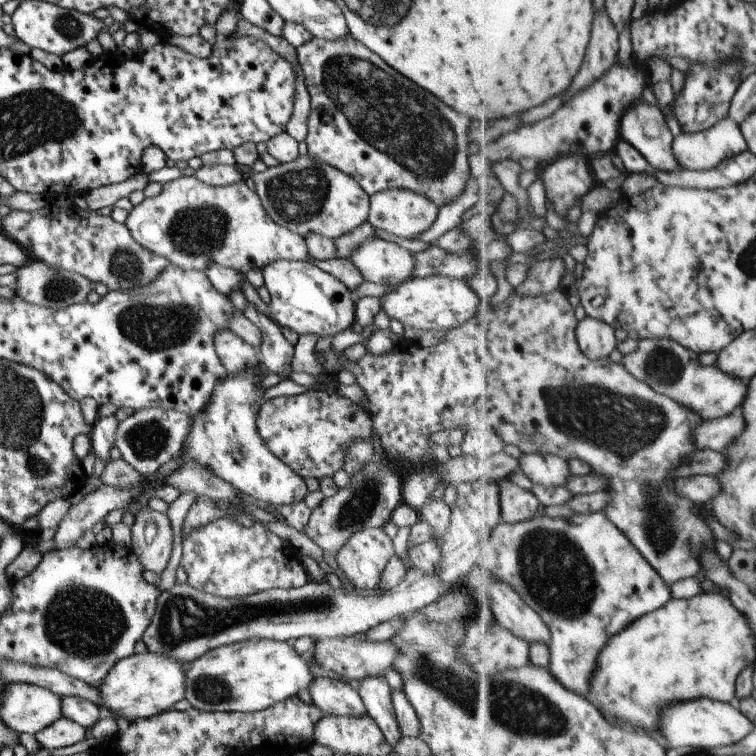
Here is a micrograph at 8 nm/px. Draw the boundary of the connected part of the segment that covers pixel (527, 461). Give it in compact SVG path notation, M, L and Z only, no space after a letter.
M519 453L523 472L535 483L567 486L572 472L569 462L553 453Z

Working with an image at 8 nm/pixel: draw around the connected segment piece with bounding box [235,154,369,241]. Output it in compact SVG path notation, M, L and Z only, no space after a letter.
M308 154L262 173L255 173L251 166L238 163L235 167L254 181L256 194L270 218L303 238L309 233L319 233L334 241L369 218L369 195L360 184L347 173Z

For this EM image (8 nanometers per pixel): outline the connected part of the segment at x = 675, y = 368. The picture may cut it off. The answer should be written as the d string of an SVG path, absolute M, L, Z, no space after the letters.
M640 339L639 349L625 356L627 368L642 381L647 381L657 392L685 403L705 421L732 414L748 398L749 383L719 368L718 364L704 366L700 356L671 339Z

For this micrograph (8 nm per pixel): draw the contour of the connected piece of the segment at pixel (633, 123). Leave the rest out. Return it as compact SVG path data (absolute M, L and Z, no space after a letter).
M639 101L623 121L621 137L637 147L654 170L680 171L683 168L675 154L675 138L666 114L657 106Z

